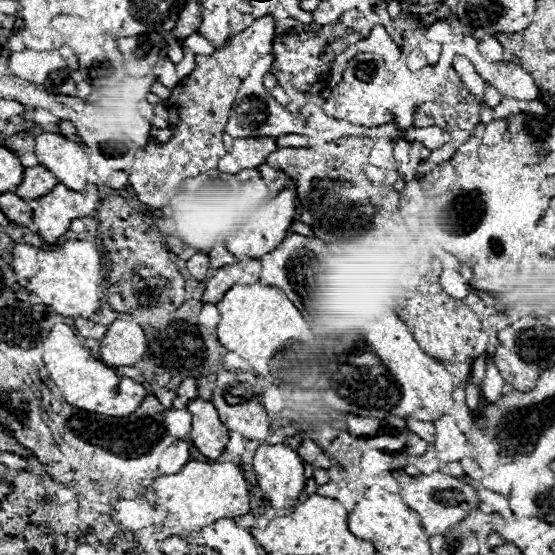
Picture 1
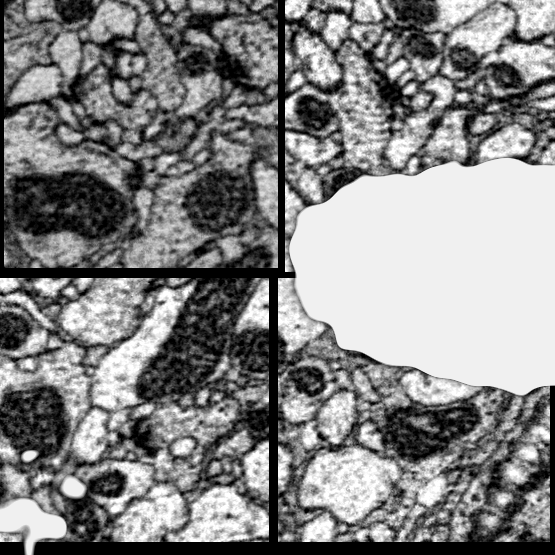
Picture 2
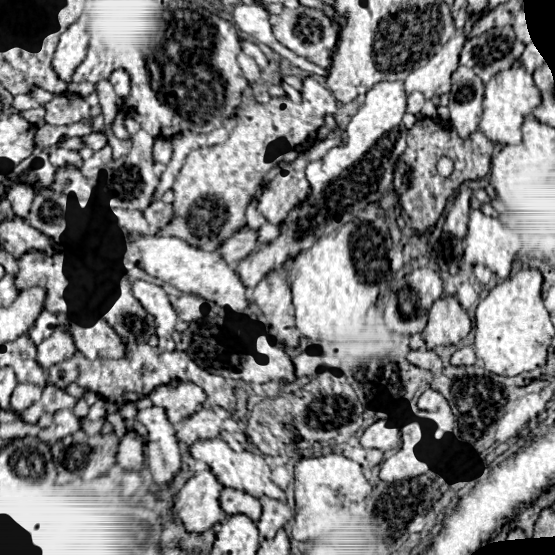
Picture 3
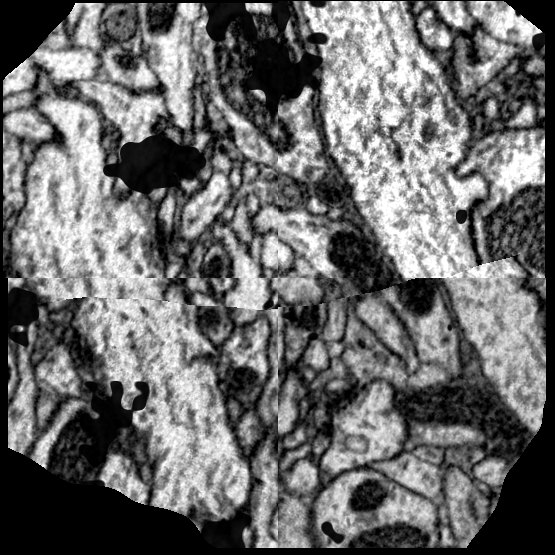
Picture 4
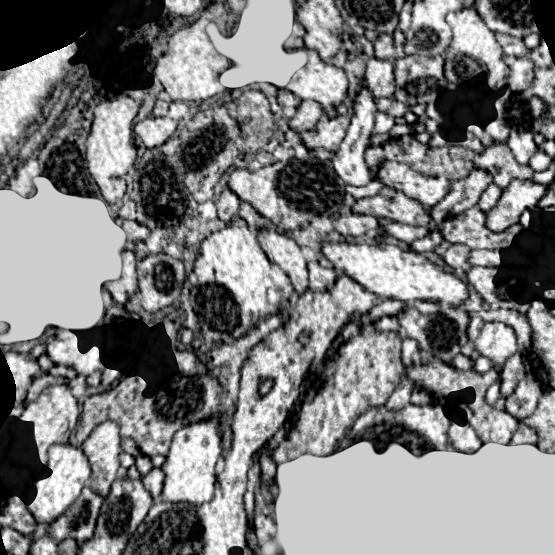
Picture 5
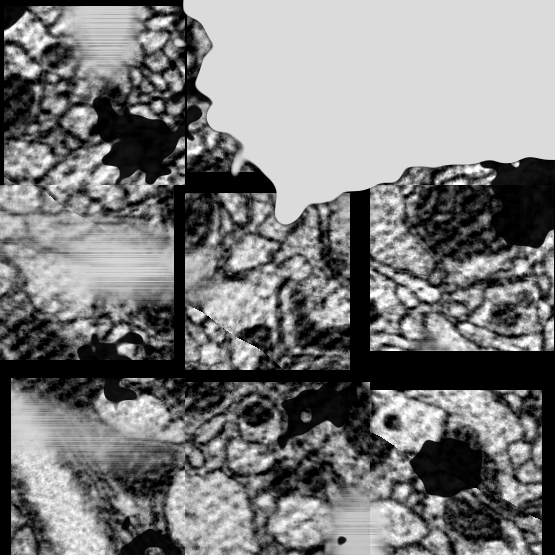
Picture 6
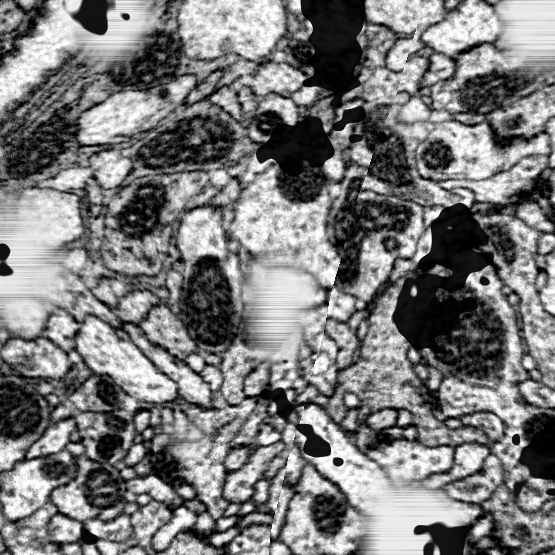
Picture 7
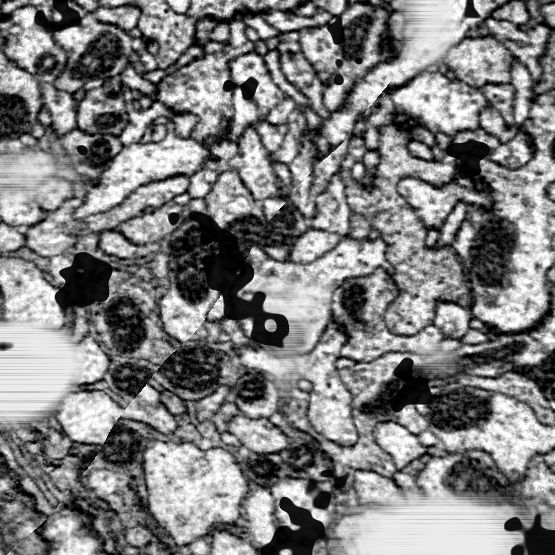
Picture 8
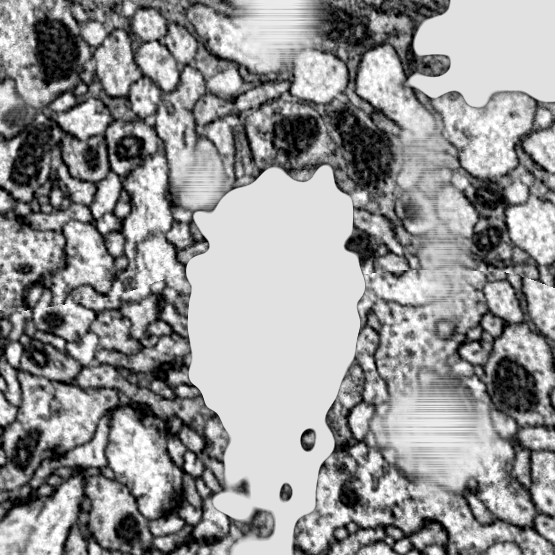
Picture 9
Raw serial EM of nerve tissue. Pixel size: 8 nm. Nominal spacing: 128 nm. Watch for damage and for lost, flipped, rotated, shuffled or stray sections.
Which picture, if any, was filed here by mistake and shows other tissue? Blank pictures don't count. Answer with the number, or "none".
4

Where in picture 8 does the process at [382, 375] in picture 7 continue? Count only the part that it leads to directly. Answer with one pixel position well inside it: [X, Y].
[423, 275]

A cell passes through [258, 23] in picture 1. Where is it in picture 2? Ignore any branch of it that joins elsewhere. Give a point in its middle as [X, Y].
[312, 57]

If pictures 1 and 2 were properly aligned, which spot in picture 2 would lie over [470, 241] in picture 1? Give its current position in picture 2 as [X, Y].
[87, 231]

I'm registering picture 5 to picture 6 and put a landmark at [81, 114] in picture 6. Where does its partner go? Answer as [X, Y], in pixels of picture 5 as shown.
[377, 66]

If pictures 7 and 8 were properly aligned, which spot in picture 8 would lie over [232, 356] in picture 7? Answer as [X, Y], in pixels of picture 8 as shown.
[221, 208]

